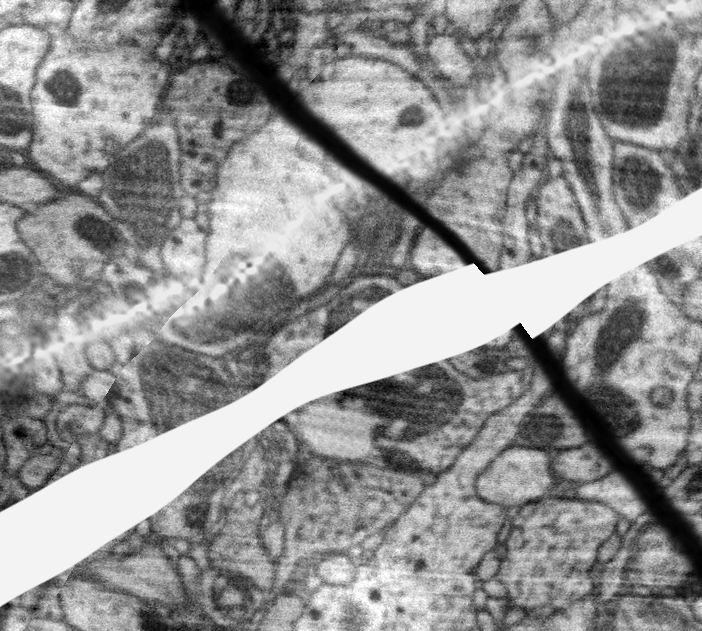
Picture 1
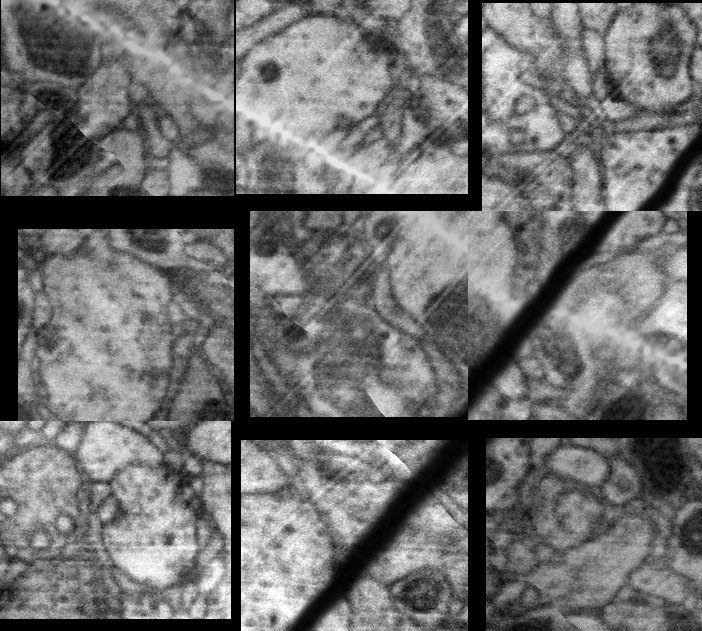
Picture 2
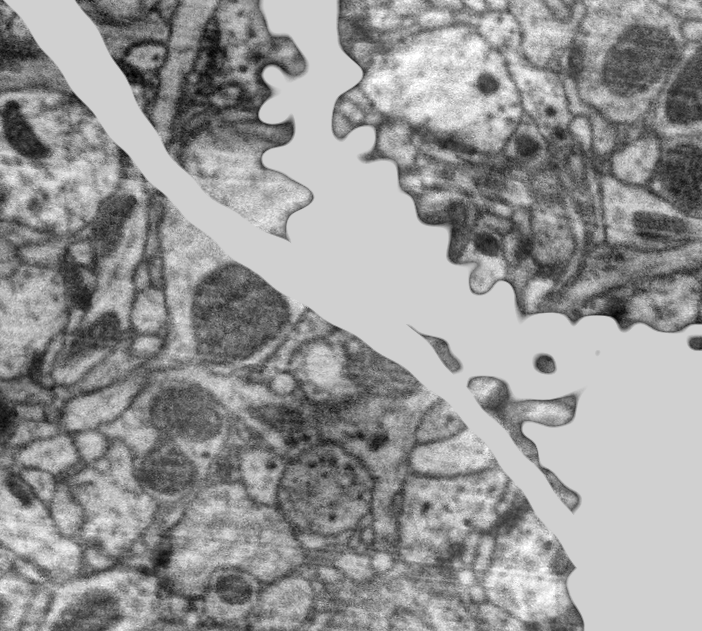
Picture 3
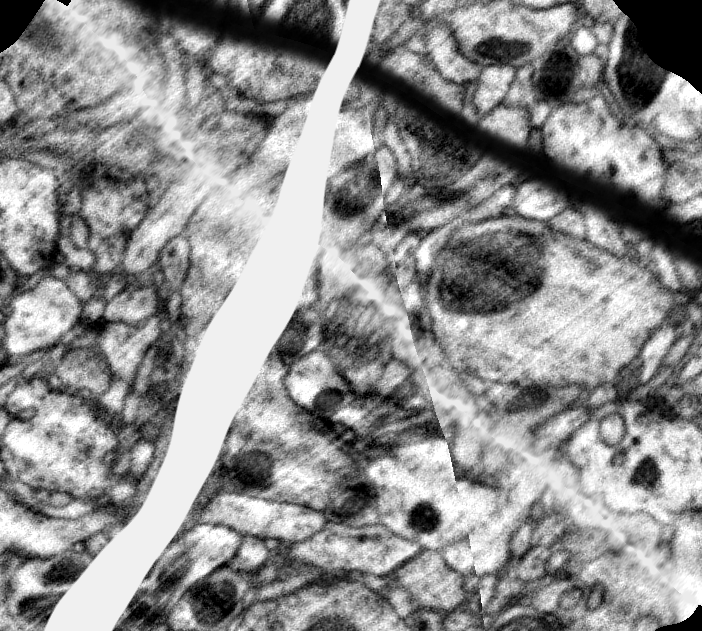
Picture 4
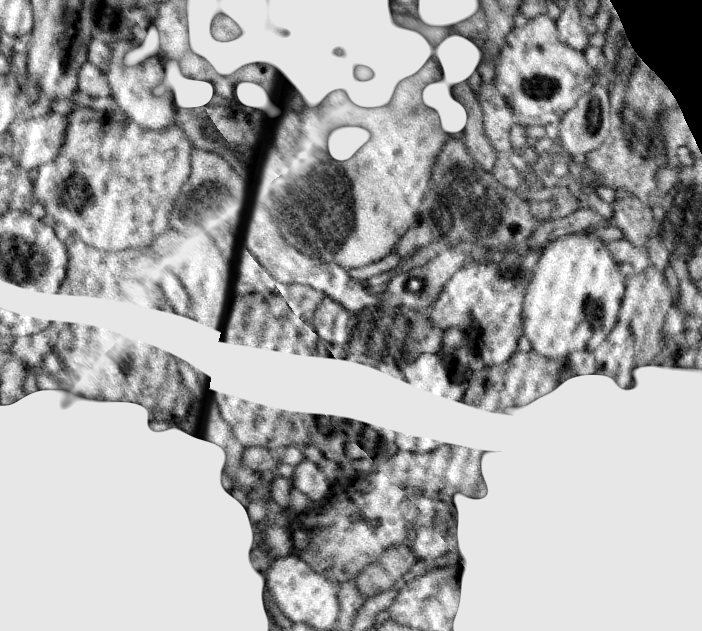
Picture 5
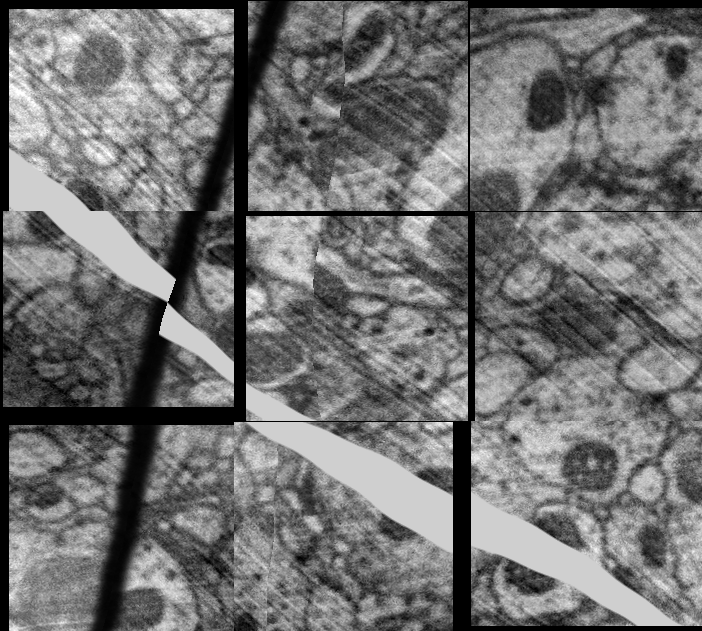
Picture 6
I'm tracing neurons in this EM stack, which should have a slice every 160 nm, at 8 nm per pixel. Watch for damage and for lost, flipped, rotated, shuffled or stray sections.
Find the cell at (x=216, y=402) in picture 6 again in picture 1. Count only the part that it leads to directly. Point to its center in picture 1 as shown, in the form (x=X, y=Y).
(x=585, y=462)

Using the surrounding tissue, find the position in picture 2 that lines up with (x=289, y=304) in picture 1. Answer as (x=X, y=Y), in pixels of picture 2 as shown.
(x=424, y=329)

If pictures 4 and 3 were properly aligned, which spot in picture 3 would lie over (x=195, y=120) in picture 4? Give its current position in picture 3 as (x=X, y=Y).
(x=340, y=542)

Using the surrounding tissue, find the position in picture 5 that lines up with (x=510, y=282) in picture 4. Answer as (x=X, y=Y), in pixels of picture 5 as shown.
(x=321, y=197)

